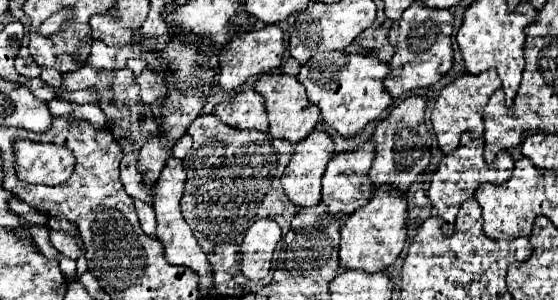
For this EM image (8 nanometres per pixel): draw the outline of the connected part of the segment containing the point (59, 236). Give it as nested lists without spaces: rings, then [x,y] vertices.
[[[50,230],[50,244],[62,252],[64,256],[76,260],[80,256],[80,248],[78,248],[78,240],[74,236],[68,236],[64,232],[56,232],[56,230]]]

